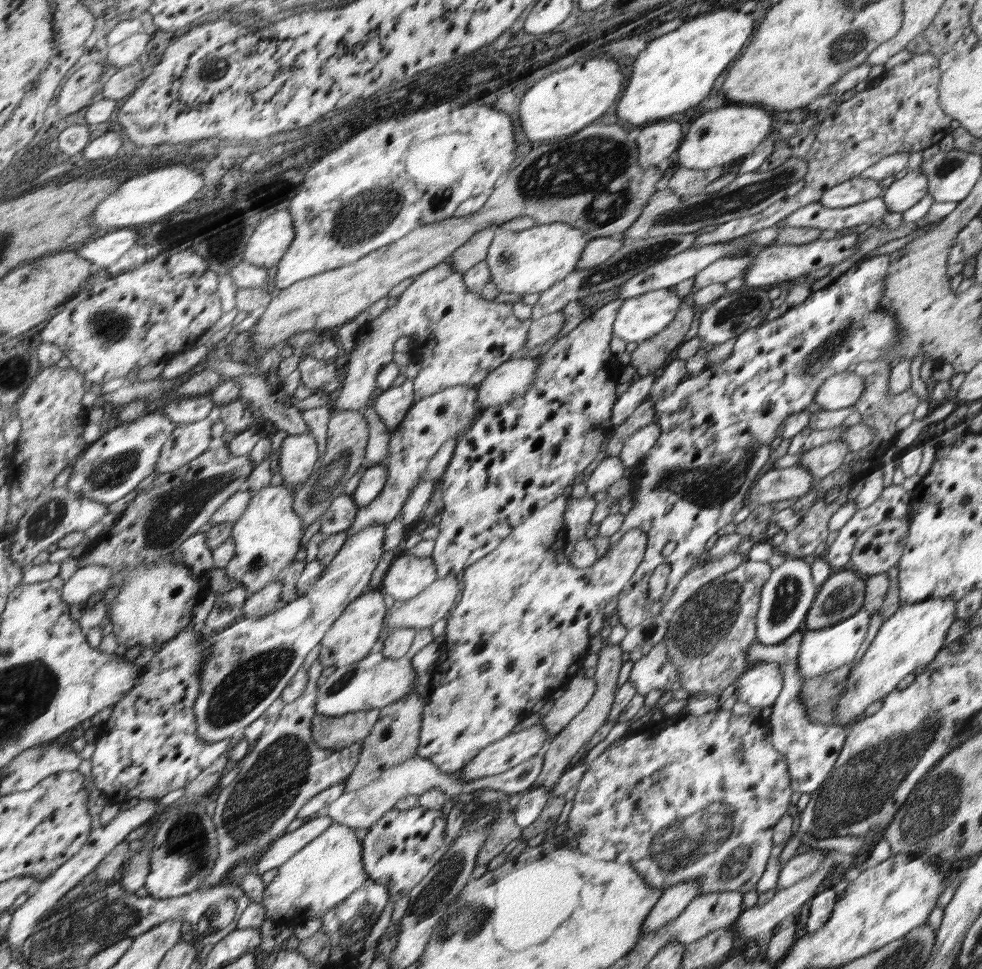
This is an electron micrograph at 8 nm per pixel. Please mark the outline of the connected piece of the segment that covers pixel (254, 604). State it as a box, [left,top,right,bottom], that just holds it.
[242,580,284,617]

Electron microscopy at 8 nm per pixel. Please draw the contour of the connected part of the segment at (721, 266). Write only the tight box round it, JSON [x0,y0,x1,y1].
[693,254,754,291]

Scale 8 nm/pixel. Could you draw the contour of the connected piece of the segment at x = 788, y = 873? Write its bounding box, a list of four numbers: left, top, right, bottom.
[776,850,830,891]

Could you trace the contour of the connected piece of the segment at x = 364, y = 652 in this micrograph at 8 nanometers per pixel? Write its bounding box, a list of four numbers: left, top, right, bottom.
[319,590,386,668]

